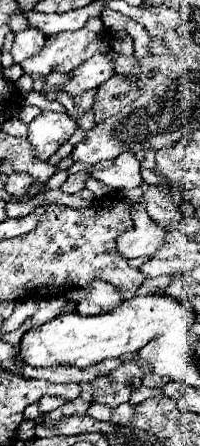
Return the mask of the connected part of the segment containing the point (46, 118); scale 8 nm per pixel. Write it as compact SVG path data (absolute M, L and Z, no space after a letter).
M42 112L28 124L28 140L40 160L48 160L78 128L66 112Z

